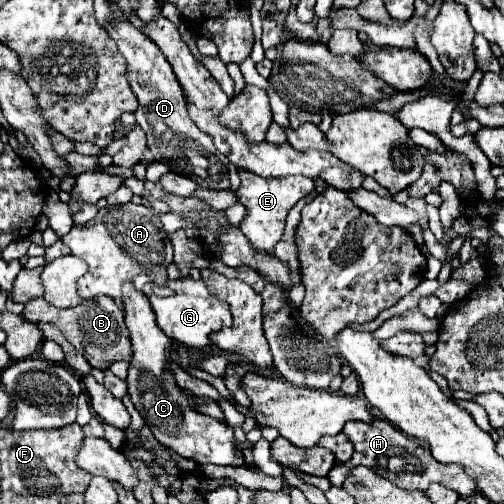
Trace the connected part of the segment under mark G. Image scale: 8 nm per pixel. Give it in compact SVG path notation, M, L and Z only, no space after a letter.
M179 278L179 280L171 280L169 288L175 290L173 296L169 298L157 298L151 292L151 286L145 284L143 292L145 296L151 300L153 312L157 316L157 324L159 328L177 342L187 344L189 348L207 348L211 346L211 332L221 330L223 326L231 324L231 312L229 312L229 304L225 304L225 300L217 300L217 296L213 296L209 292L209 286L203 280L193 280L193 278Z

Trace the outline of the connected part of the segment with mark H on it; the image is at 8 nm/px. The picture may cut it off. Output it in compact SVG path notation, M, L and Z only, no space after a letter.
M375 418L371 424L365 422L349 422L345 424L343 432L353 440L355 452L353 458L345 464L339 466L341 472L345 472L345 476L355 468L355 466L367 466L373 472L377 472L379 476L391 480L393 484L397 484L399 488L405 490L427 490L431 482L439 482L451 490L455 490L459 496L467 498L477 494L477 480L473 476L469 476L467 472L463 472L461 464L441 464L437 462L429 448L421 446L415 438L405 436L399 428L395 428L393 424L389 424L387 420L379 420Z

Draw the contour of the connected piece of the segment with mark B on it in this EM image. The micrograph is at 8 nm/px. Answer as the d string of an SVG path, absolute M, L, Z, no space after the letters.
M109 296L83 300L79 306L73 308L55 308L53 304L47 304L45 298L35 298L25 304L23 318L29 322L55 324L93 368L107 370L109 364L117 360L125 360L125 362L131 360L131 342L129 342L129 330L123 320L123 312L115 306L113 298Z

